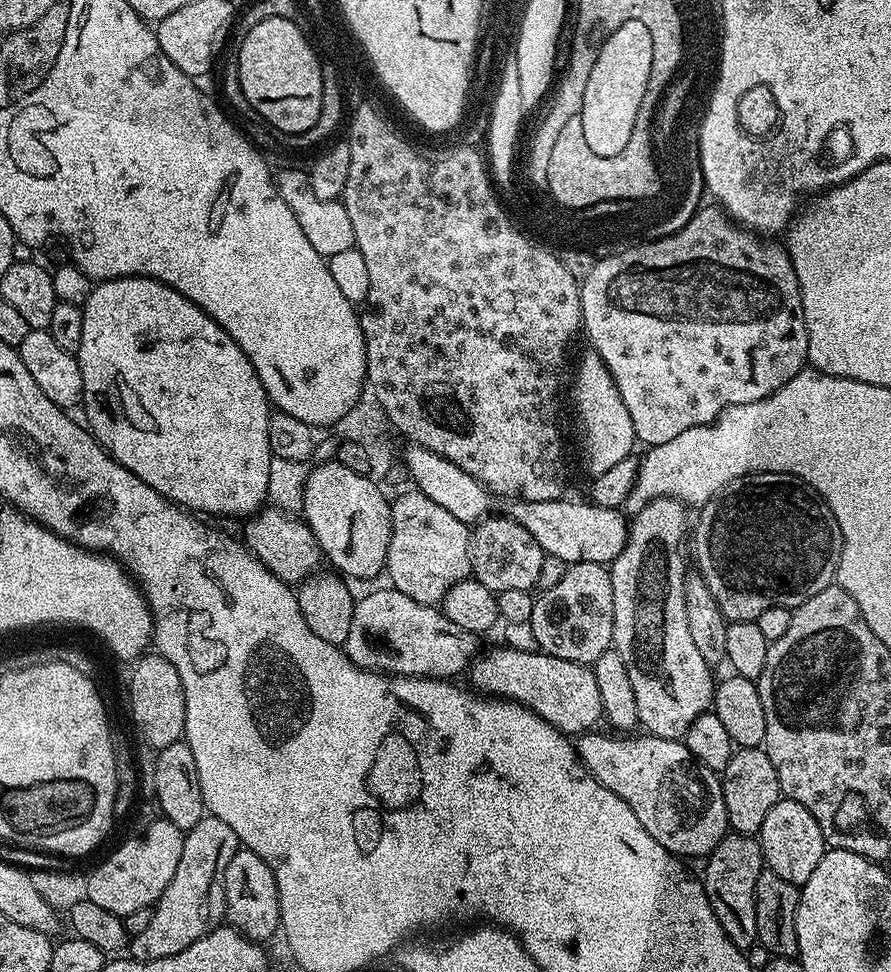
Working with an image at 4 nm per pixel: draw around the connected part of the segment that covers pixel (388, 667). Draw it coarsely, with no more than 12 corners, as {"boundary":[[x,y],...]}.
{"boundary":[[385,586],[343,649],[367,672],[460,678],[477,637]]}

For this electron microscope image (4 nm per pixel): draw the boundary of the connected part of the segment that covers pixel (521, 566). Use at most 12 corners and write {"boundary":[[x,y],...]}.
{"boundary":[[511,518],[471,529],[472,576],[532,592],[544,551]]}

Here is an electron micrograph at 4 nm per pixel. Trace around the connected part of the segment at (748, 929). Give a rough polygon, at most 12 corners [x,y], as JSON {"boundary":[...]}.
{"boundary":[[724,836],[708,853],[706,898],[726,938],[757,943],[759,839]]}

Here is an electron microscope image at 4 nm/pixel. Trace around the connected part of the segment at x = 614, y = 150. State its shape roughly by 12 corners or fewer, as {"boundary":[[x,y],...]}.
{"boundary":[[630,21],[597,47],[580,119],[613,159],[639,116],[654,54]]}

